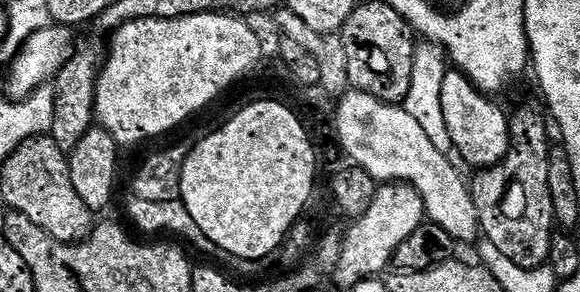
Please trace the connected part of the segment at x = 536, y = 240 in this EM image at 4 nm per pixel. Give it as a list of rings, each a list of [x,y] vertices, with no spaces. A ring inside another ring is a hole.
[[[520,107],[510,119],[512,143],[506,157],[498,165],[485,167],[475,172],[476,180],[471,180],[470,190],[480,221],[480,231],[485,240],[492,242],[498,252],[518,267],[531,270],[547,264],[552,236],[555,230],[553,202],[550,196],[550,161],[552,145],[548,143],[548,127],[544,119],[532,107]]]

